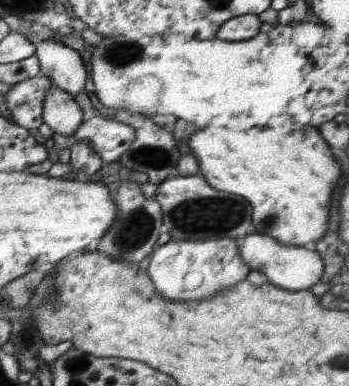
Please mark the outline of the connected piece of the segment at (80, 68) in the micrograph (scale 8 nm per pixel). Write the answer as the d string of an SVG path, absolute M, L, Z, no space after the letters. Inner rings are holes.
M46 39L37 44L35 55L39 60L39 74L52 79L56 88L74 97L83 90L88 70L80 51L60 40Z

